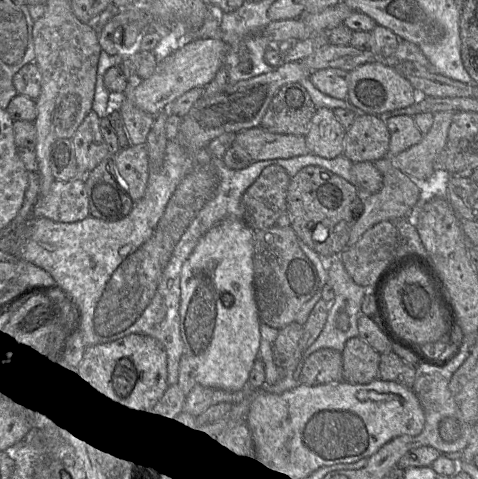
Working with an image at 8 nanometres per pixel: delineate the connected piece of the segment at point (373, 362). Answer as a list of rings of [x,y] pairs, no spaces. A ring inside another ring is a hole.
[[[359,336],[347,340],[341,355],[343,381],[367,384],[378,378],[380,354]]]

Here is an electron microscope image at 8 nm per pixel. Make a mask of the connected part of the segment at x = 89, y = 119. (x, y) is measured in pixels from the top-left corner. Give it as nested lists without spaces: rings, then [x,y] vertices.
[[[93,111],[84,118],[71,140],[79,169],[91,172],[109,156],[100,131],[100,118]]]

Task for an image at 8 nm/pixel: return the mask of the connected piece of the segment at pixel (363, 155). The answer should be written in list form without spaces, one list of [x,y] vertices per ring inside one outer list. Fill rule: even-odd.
[[[357,114],[344,137],[343,155],[352,163],[375,162],[389,156],[390,133],[385,118]]]

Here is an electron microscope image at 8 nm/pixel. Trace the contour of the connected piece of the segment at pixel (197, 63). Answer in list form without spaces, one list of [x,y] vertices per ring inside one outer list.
[[[205,38],[187,42],[158,62],[155,72],[147,79],[135,82],[124,91],[124,96],[139,109],[156,116],[178,97],[193,88],[205,88],[221,68],[228,46],[221,39]]]

